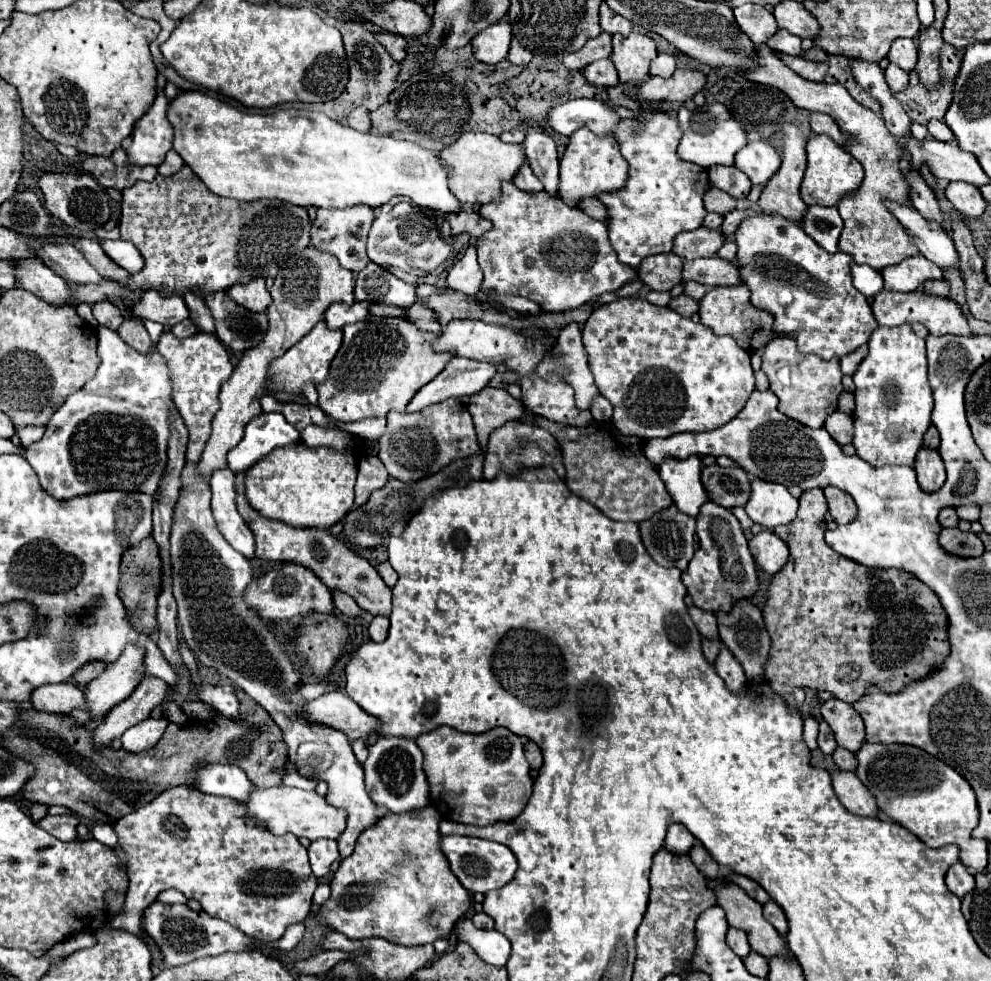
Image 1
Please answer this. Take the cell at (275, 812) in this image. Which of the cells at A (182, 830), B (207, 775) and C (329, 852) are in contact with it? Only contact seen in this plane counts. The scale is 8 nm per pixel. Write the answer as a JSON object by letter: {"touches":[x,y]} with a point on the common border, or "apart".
{"A":{"touches":[272,831]},"B":{"touches":[249,795]},"C":{"touches":[324,838]}}

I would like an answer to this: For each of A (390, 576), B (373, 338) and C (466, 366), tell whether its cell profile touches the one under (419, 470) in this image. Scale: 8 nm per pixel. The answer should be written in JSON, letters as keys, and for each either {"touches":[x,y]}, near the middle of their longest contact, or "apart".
{"A":"apart","B":{"touches":[396,411]},"C":{"touches":[432,404]}}

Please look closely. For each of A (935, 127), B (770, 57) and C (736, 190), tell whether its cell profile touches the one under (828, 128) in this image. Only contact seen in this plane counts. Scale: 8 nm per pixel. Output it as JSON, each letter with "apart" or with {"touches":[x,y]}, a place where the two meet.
{"A":"apart","B":{"touches":[836,123]},"C":"apart"}

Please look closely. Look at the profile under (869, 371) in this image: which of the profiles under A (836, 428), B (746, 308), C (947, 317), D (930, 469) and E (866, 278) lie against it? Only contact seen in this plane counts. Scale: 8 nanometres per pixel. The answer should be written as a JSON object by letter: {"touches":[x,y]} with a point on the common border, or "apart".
{"A":{"touches":[853,428]},"B":"apart","C":{"touches":[895,326]},"D":{"touches":[915,456]},"E":"apart"}

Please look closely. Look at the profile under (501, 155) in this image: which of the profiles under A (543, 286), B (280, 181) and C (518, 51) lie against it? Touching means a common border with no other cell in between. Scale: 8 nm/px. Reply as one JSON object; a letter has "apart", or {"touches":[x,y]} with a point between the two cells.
{"A":{"touches":[500,192]},"B":{"touches":[447,181]},"C":"apart"}

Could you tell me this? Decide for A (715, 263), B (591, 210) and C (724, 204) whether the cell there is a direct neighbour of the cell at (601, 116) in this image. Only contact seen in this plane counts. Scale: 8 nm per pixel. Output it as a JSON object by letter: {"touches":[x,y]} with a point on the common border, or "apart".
{"A":"apart","B":"apart","C":"apart"}

